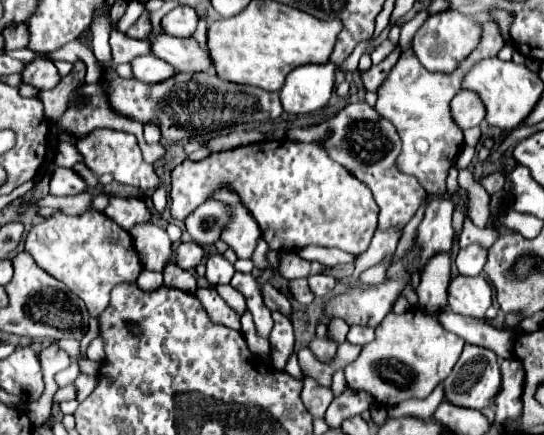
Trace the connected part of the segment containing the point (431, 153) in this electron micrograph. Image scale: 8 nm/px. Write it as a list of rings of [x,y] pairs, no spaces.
[[[485,22],[479,46],[453,74],[429,72],[419,64],[413,50],[405,50],[405,52],[401,52],[399,62],[393,66],[393,70],[389,72],[383,86],[377,90],[379,98],[377,98],[375,110],[397,128],[397,132],[403,140],[403,150],[397,158],[399,170],[419,178],[421,186],[431,196],[441,196],[447,192],[447,188],[445,188],[447,170],[451,168],[453,158],[457,156],[457,152],[463,146],[463,130],[459,130],[459,126],[455,126],[455,120],[451,118],[451,106],[449,106],[451,98],[461,90],[463,74],[467,74],[467,70],[471,66],[475,66],[475,62],[497,56],[497,52],[503,46],[505,46],[505,42],[503,42],[497,26],[493,22]]]

